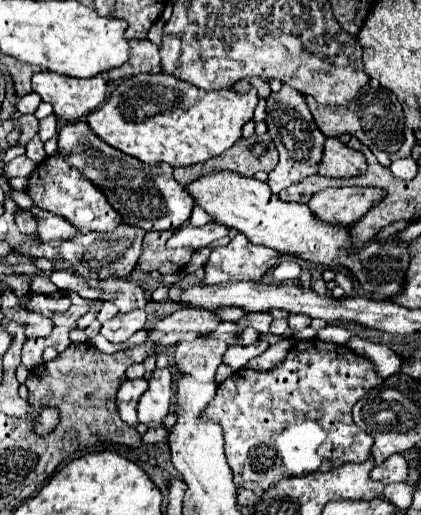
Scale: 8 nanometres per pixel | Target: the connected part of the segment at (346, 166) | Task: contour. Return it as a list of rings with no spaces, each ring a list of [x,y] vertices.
[[[327,138],[325,142],[325,154],[319,168],[321,176],[329,178],[351,178],[359,176],[367,170],[365,156],[357,150],[347,148],[337,138]]]

